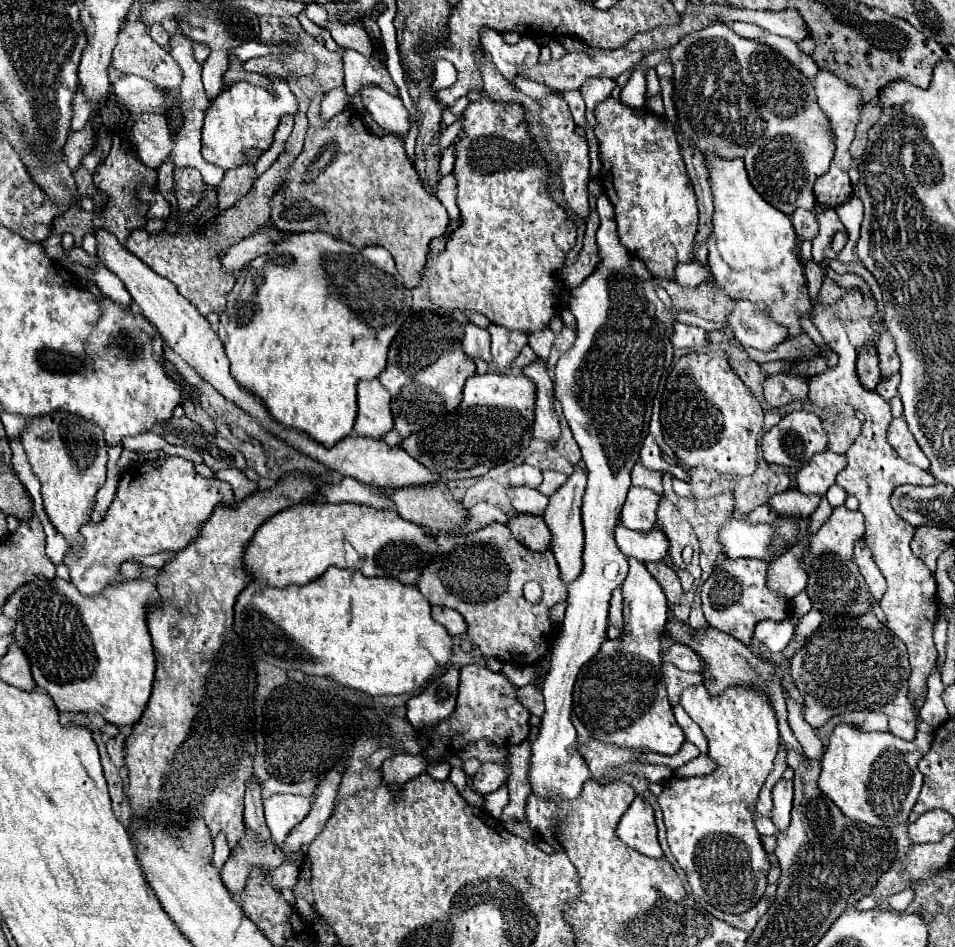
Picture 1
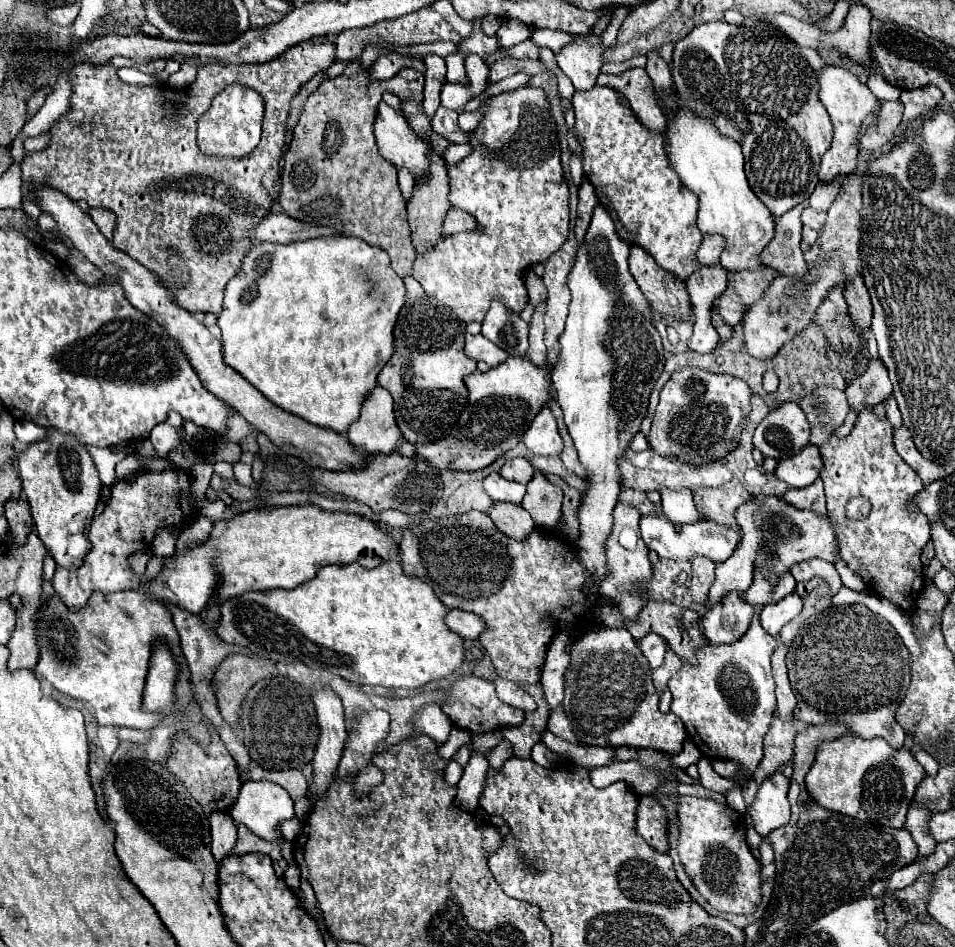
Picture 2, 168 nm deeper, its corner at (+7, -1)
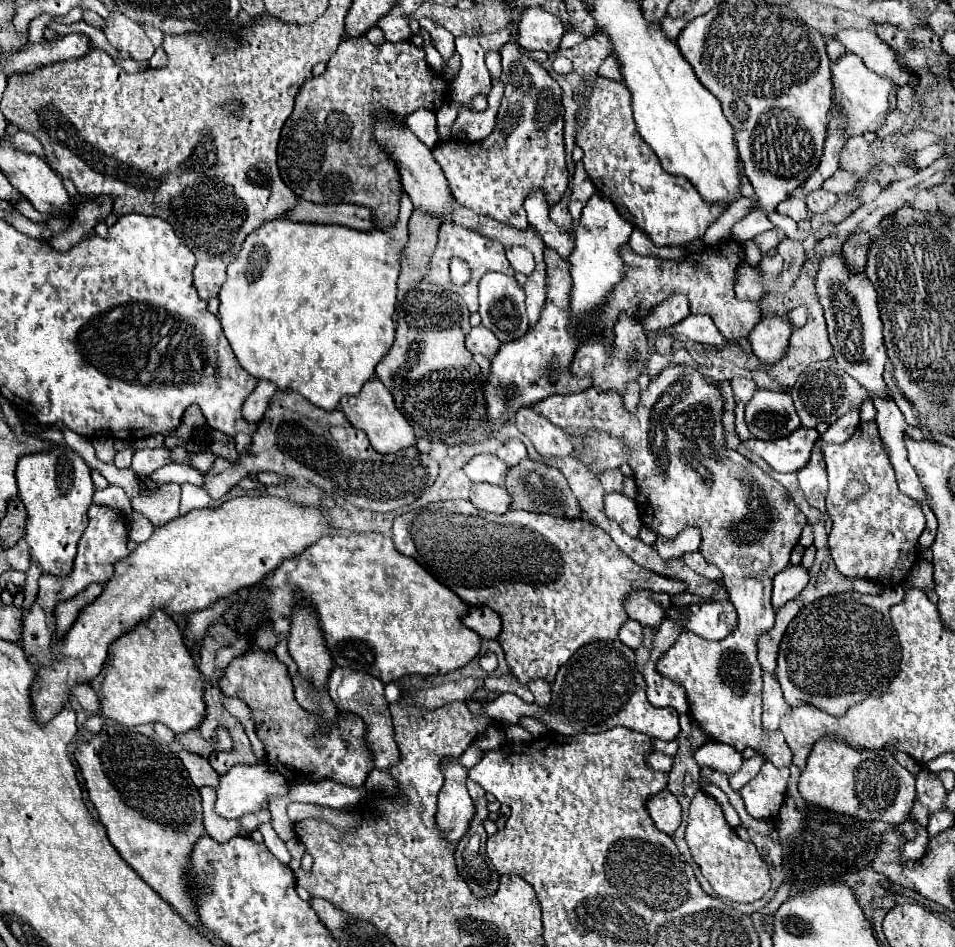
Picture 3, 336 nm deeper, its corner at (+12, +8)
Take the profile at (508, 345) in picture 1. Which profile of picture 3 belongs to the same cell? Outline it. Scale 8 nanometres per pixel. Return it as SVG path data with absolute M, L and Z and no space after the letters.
M485 273L479 281L479 313L481 323L489 327L499 341L513 341L527 333L527 313L525 313L525 291L519 287L515 277L501 273Z

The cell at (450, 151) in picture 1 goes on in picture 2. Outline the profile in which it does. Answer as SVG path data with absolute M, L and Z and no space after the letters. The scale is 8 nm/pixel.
M476 110L476 112L468 112L468 114L460 114L460 118L458 118L458 126L460 126L462 132L470 132L470 130L476 128L476 124L480 122L480 118L482 118L480 110Z

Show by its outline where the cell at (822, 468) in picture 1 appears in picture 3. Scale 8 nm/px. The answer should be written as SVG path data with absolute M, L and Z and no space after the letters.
M799 427L797 431L793 431L793 435L787 435L785 439L761 441L751 437L743 441L741 445L747 447L751 453L761 455L775 471L793 473L807 465L815 441L817 441L815 429Z

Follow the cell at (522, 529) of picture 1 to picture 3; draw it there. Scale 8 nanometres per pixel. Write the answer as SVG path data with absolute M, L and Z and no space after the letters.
M473 483L469 491L469 499L477 509L493 515L503 515L511 503L511 497L505 491L505 487L491 485L491 483Z

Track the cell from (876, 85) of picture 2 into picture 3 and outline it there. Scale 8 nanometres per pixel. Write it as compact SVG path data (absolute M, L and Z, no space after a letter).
M839 29L835 39L839 39L849 53L861 55L871 71L893 79L897 85L915 85L919 81L917 75L905 71L905 67L897 63L897 55L893 55L893 49L883 43L875 33L863 29Z

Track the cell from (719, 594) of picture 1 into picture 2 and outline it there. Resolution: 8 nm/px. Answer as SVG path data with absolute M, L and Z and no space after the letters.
M728 592L726 596L722 596L720 602L710 606L706 616L702 618L706 640L714 646L738 642L750 628L756 612L758 608L744 600L744 592Z

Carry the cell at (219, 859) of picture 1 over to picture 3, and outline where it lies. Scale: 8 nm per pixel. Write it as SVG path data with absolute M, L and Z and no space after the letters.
M201 787L199 793L203 799L203 827L213 839L217 839L219 843L225 843L231 837L247 835L247 831L241 831L241 823L237 819L219 817L213 811L213 801L215 801L215 789L213 787Z

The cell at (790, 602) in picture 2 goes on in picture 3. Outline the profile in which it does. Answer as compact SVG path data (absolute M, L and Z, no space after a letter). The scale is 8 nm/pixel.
M787 565L773 579L773 607L783 607L789 599L795 599L811 581L809 569L803 565Z

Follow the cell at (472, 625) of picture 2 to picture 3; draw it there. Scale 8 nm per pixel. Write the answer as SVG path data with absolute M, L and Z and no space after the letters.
M471 607L469 615L463 617L465 625L469 625L483 639L497 639L501 633L501 617L491 607Z

